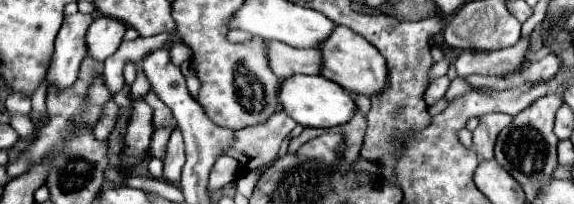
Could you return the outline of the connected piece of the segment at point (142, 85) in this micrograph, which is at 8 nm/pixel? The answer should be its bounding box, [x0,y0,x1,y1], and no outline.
[131,61,149,99]

